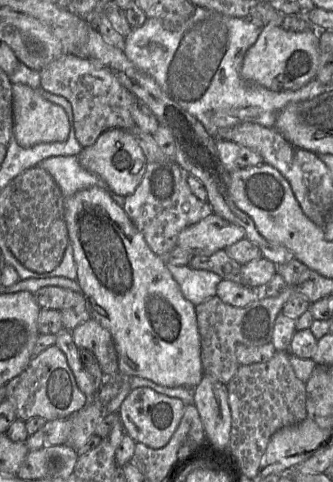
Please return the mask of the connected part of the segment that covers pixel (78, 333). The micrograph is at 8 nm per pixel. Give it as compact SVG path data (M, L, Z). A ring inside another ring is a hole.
M96 320L80 324L71 331L74 343L81 349L87 349L96 357L99 368L105 377L119 373L118 356L110 332Z

